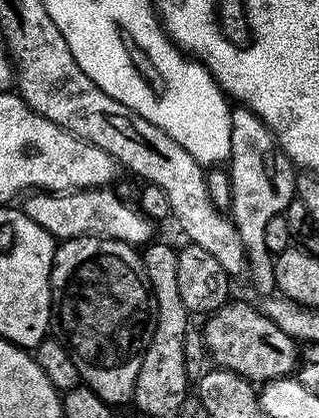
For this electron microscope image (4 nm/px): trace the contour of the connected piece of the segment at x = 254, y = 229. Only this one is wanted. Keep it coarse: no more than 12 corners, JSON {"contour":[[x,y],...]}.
{"contour":[[248,105],[231,110],[229,216],[251,285],[276,292],[265,227],[296,166]]}

